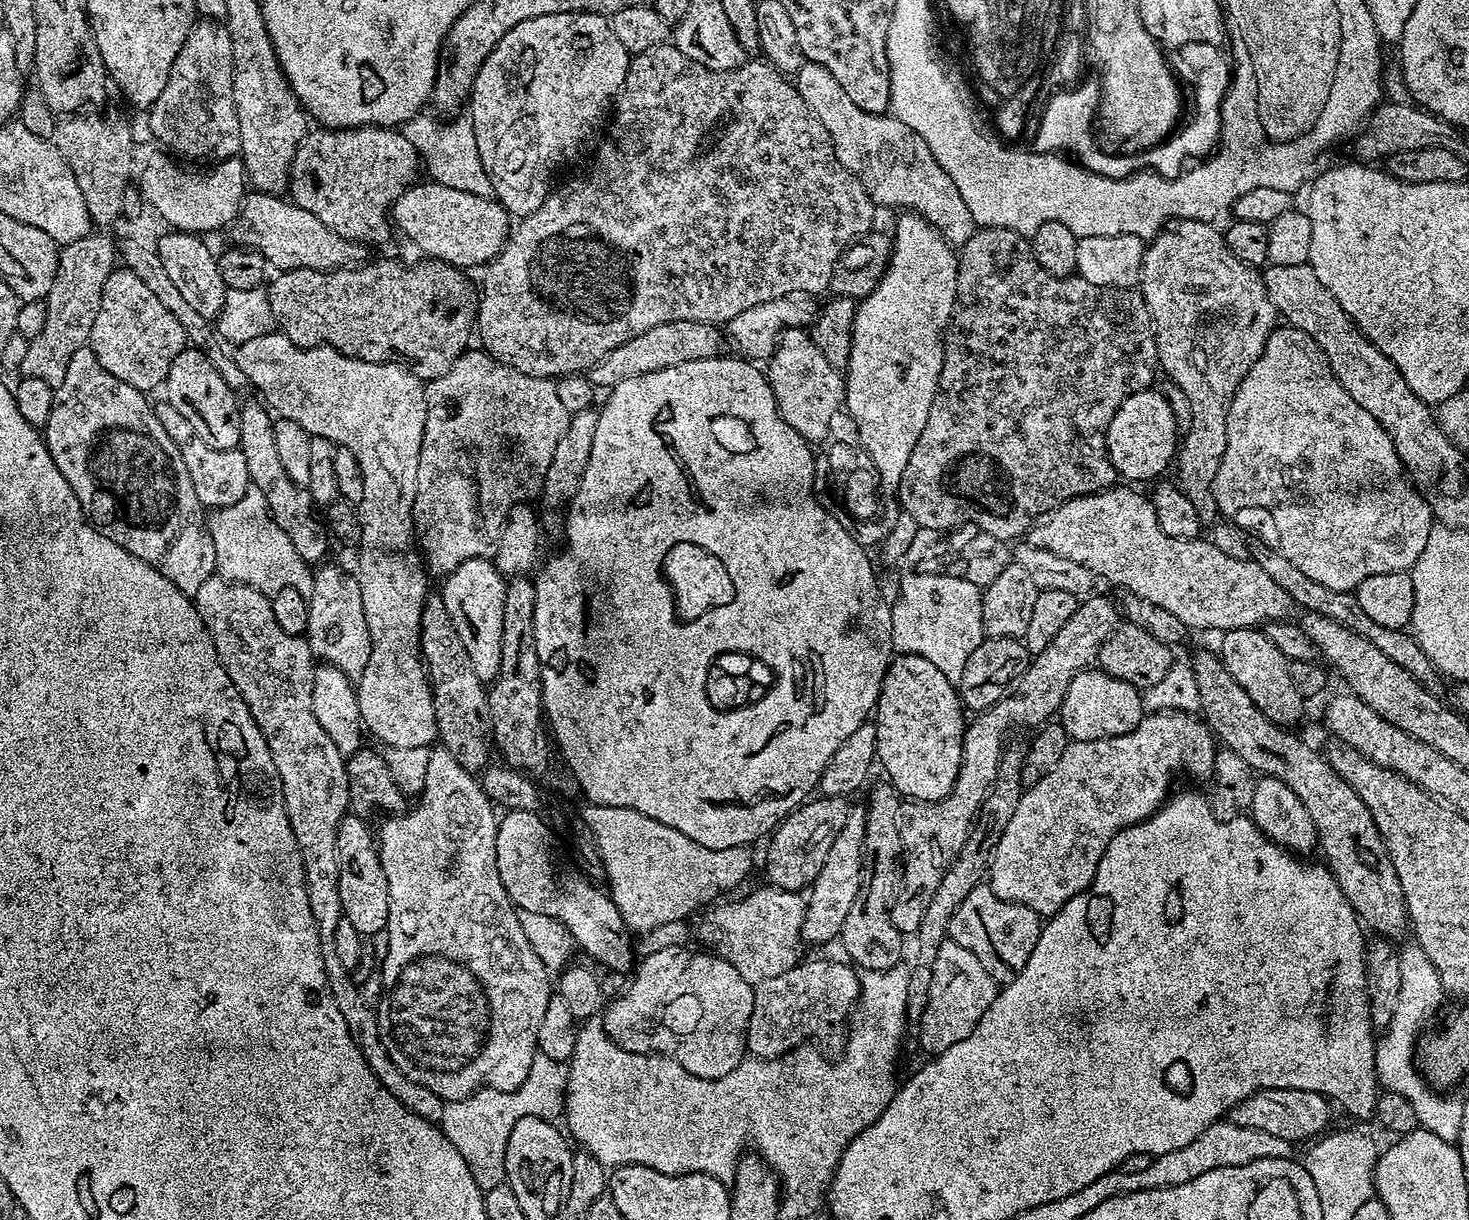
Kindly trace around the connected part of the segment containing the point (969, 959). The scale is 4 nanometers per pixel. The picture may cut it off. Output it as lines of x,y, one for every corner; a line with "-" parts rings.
946,939
942,946
938,946
938,958
934,958
934,974
931,979
929,1001
926,1005
925,1014
918,1027
920,1044
928,1051
928,1054
945,1052
954,1046
954,1042
962,1042
978,1026
982,1014
994,1002
998,985
990,974
963,946
958,942

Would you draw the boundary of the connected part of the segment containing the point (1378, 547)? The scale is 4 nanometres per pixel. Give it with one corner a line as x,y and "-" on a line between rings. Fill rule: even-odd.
1277,326
1266,338
1260,357
1250,366
1248,373
1236,388
1232,405
1228,408
1228,437
1226,450
1222,454
1222,462
1218,466
1218,474
1214,478
1212,497
1221,513
1240,512
1243,508
1261,508
1272,515
1272,524
1276,527
1276,540
1279,552
1285,555
1294,566
1302,570
1307,577
1326,586
1335,592
1352,592
1366,578
1374,574
1390,574
1391,572
1408,572
1418,562
1422,550
1426,546
1426,538
1434,527
1434,513
1431,505
1421,493
1412,487
1404,467
1400,465
1398,454
1390,442
1390,438
1382,426
1334,378
1327,364
1304,349
1306,337
1304,333
1291,326

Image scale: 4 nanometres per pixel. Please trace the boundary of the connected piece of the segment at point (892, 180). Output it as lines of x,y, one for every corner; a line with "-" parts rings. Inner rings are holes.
804,63
794,74
794,83
798,94
802,94
802,102
810,106
814,118
818,118
818,122
826,126
826,134
832,136
838,162
842,162
842,166
846,166
846,170
850,170
850,174
854,174
854,178
862,182
873,204
881,209
904,208
900,210
922,217
953,246
963,246
972,237
974,221
970,210
966,210
966,202
962,202
962,194
954,186
950,174
946,174
946,170
938,166
934,154
930,154
930,146
926,146
920,135
910,126
906,126
906,122
891,114
874,116
854,106
854,102
850,102
846,95
846,90
838,86
834,74
830,74
830,70
826,70
821,64

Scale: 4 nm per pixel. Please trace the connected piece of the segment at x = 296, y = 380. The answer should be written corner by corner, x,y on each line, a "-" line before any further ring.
273,330
262,337
253,338
250,342
242,342
235,349
234,359
236,365
242,370
245,381
249,385
253,384
262,397
263,403
277,417
296,422
302,426
312,436
321,436
331,440
333,445
350,450
354,458
358,458
358,466
362,470
362,482
364,483
364,493
362,502
358,505
360,514
360,542
358,551
360,551
360,572
358,579
360,589
362,590
362,610
366,610
366,626
370,630
370,662
366,662
366,670
358,678
355,685
358,710
361,712
363,727
373,732
382,743
388,744
389,749
393,748
428,748
435,745
438,740
436,731
436,711
432,701
432,685
428,683
428,674
424,667
424,661
420,655
420,623
422,622
422,610
424,603
428,600
430,589
430,577
426,571
426,565
418,551
416,543
416,533
412,526
412,511
414,510
414,494
418,486
418,454
422,450
422,434
426,426
426,402
424,401
425,381
420,380
413,372
398,364
375,364
374,362
362,362
349,356
344,356
338,350
327,346
319,348
300,348
290,338
279,330

